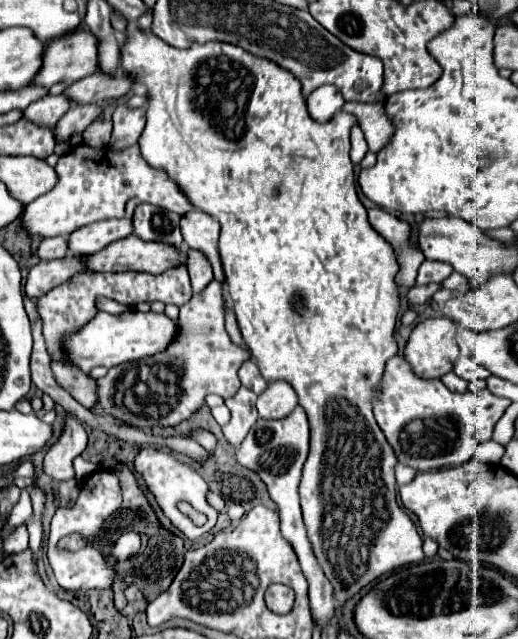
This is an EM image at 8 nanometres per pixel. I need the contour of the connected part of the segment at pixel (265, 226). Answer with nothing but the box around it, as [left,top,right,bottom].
[120,29,424,609]

